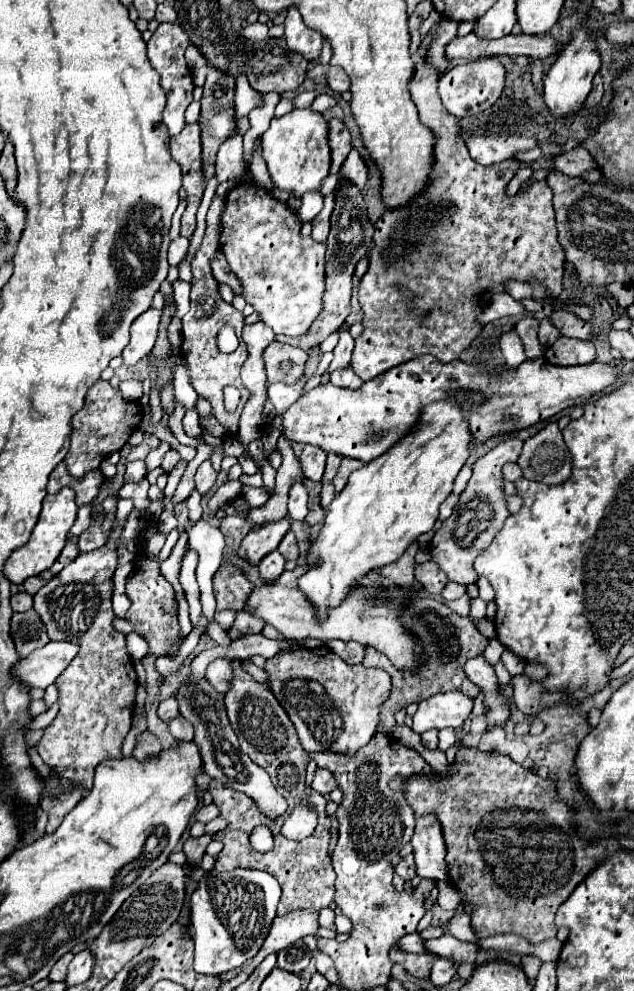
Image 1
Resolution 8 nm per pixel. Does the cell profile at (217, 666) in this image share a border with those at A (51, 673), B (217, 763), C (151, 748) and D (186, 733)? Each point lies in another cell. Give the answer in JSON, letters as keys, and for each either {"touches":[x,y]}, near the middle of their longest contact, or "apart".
{"A":"apart","B":{"touches":[213,686]},"C":"apart","D":"apart"}

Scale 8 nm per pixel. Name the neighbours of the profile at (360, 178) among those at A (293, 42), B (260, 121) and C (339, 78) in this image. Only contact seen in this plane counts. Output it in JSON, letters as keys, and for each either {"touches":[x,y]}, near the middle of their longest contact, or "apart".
{"A":"apart","B":"apart","C":"apart"}

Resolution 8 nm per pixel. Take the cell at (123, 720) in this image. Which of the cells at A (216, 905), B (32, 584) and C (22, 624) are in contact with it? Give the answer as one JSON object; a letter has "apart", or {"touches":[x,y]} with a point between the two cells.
{"A":"apart","B":{"touches":[42,585]},"C":{"touches":[42,622]}}

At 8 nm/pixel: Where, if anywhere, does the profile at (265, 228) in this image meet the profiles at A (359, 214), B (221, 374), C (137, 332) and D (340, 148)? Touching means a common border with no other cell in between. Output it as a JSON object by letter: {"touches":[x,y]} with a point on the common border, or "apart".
{"A":{"touches":[322,293]},"B":{"touches":[219,224]},"C":"apart","D":"apart"}

